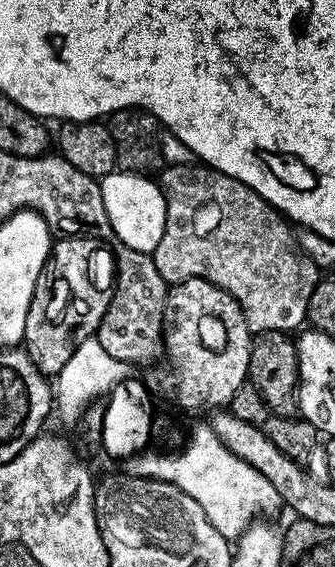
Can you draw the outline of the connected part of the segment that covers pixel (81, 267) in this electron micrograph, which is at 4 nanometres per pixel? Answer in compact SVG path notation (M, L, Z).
M59 237L51 244L51 252L45 261L45 265L41 269L41 273L37 277L37 285L33 293L33 301L29 305L29 313L25 317L25 333L23 334L23 343L27 356L33 361L33 365L37 365L37 369L43 375L48 377L58 376L61 369L65 369L65 361L69 361L69 357L73 357L73 353L83 342L92 338L98 332L101 321L105 317L105 313L111 304L111 292L115 290L115 257L112 248L104 243L102 239L88 239L86 237Z

